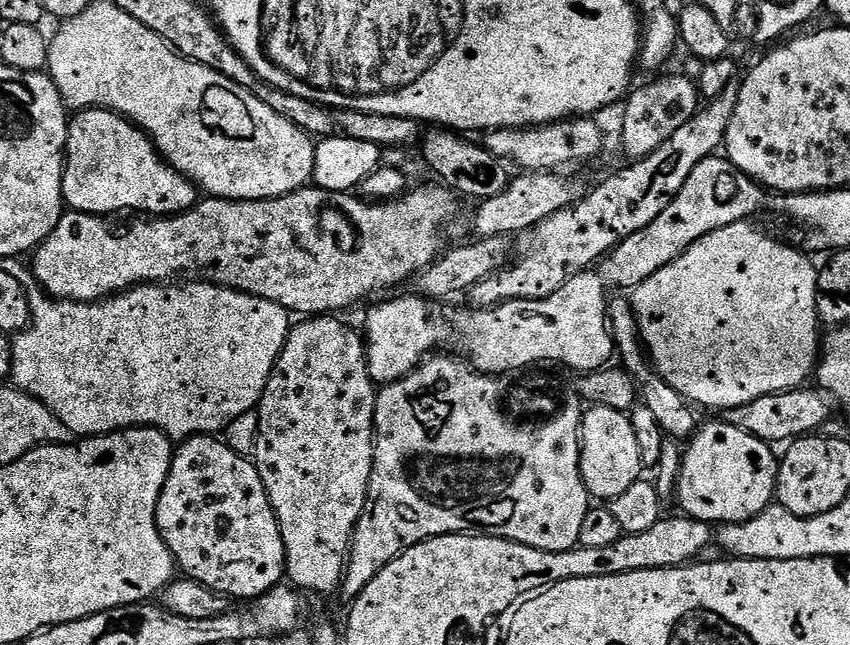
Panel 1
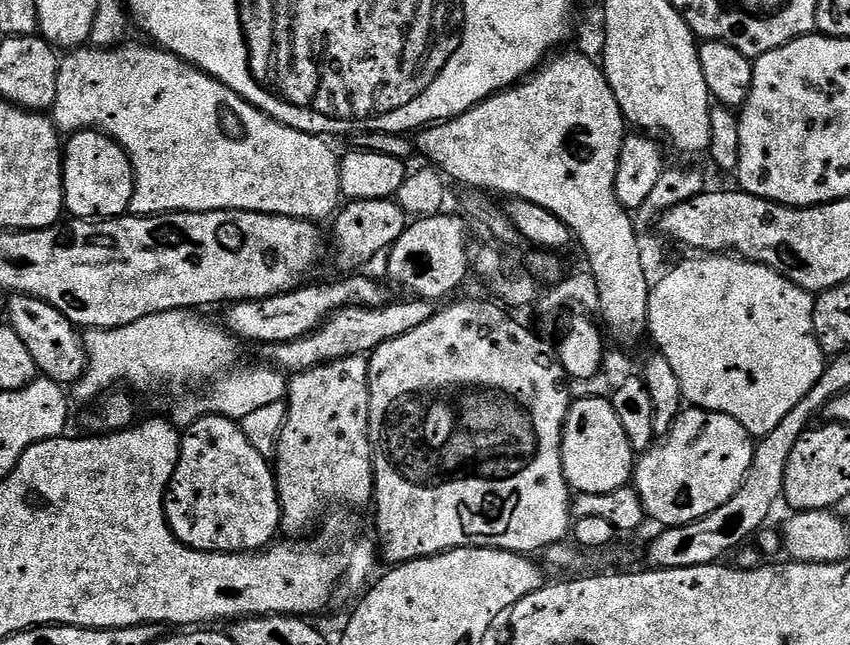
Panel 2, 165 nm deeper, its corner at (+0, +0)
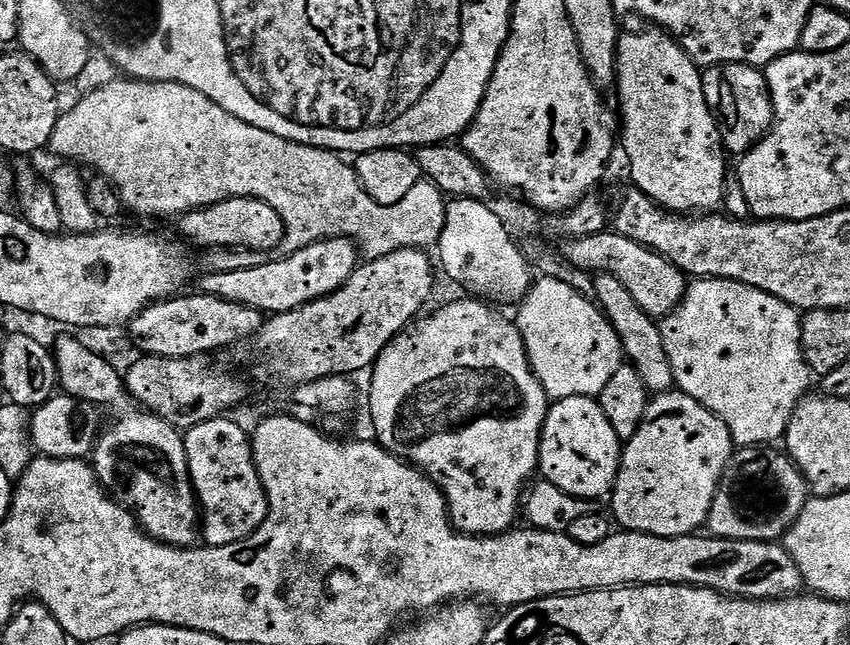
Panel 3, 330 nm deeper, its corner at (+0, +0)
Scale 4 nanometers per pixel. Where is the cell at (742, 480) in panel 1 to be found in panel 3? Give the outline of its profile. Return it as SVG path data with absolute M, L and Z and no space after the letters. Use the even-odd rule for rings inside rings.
M679 390L653 395L634 438L623 445L620 453L620 469L610 493L615 523L630 532L655 536L690 536L703 529L700 527L709 523L712 503L733 451L730 430L706 406Z

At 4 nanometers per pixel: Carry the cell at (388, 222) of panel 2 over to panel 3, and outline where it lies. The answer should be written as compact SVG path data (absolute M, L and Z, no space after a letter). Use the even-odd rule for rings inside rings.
M332 236L297 252L287 253L283 257L285 260L268 260L253 268L228 268L225 272L212 272L201 278L199 291L226 302L250 306L265 314L289 312L337 292L356 272L356 256L358 257L358 249L354 241Z

